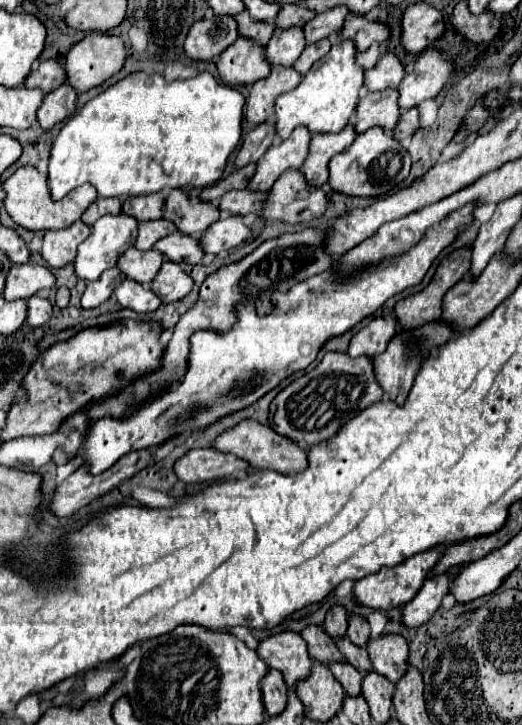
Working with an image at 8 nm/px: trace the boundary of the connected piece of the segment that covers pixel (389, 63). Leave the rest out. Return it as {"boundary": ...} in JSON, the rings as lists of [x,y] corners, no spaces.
{"boundary":[[[385,53],[373,69],[365,71],[365,85],[371,91],[397,87],[405,77],[405,65],[395,53]]]}

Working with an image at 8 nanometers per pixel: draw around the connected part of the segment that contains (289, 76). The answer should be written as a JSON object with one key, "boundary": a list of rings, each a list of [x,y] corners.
{"boundary":[[[275,65],[269,77],[253,83],[245,105],[245,119],[253,125],[263,121],[275,121],[275,97],[295,89],[301,79],[303,75],[297,73],[293,67]]]}

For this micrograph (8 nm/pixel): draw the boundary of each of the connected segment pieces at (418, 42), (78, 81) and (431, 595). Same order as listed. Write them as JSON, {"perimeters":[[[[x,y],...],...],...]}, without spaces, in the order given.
{"perimeters":[[[[427,3],[409,5],[401,19],[403,47],[409,53],[421,53],[445,33],[443,15]]],[[[91,33],[67,53],[67,83],[71,83],[77,93],[85,93],[119,73],[125,59],[127,51],[121,37]]],[[[443,573],[443,575],[425,579],[421,591],[403,607],[401,621],[407,627],[419,627],[427,623],[433,617],[433,613],[439,609],[443,597],[449,593],[453,579],[455,579],[455,573]]]]}

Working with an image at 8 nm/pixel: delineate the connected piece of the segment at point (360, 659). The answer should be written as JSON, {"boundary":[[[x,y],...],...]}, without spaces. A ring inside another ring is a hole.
{"boundary":[[[347,635],[339,637],[337,645],[341,647],[341,653],[345,655],[345,659],[347,659],[347,661],[349,661],[349,663],[351,663],[355,669],[359,669],[363,675],[365,675],[367,671],[371,671],[371,661],[369,661],[367,649],[351,645],[351,639],[349,639]]]}

